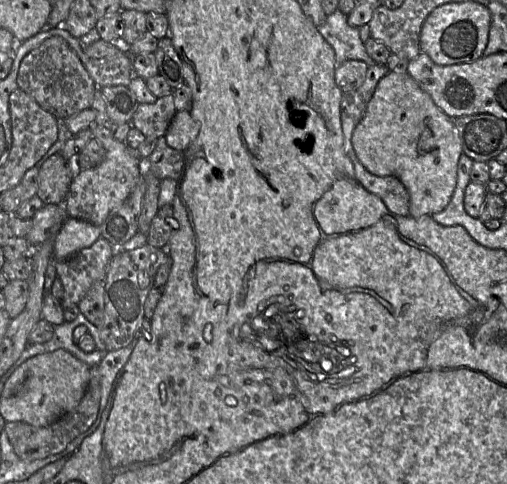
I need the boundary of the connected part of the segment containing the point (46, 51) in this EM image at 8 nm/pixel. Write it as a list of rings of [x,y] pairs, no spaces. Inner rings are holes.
[[[60,36],[44,40],[23,58],[18,70],[17,85],[58,121],[89,109],[97,89],[78,55]]]

